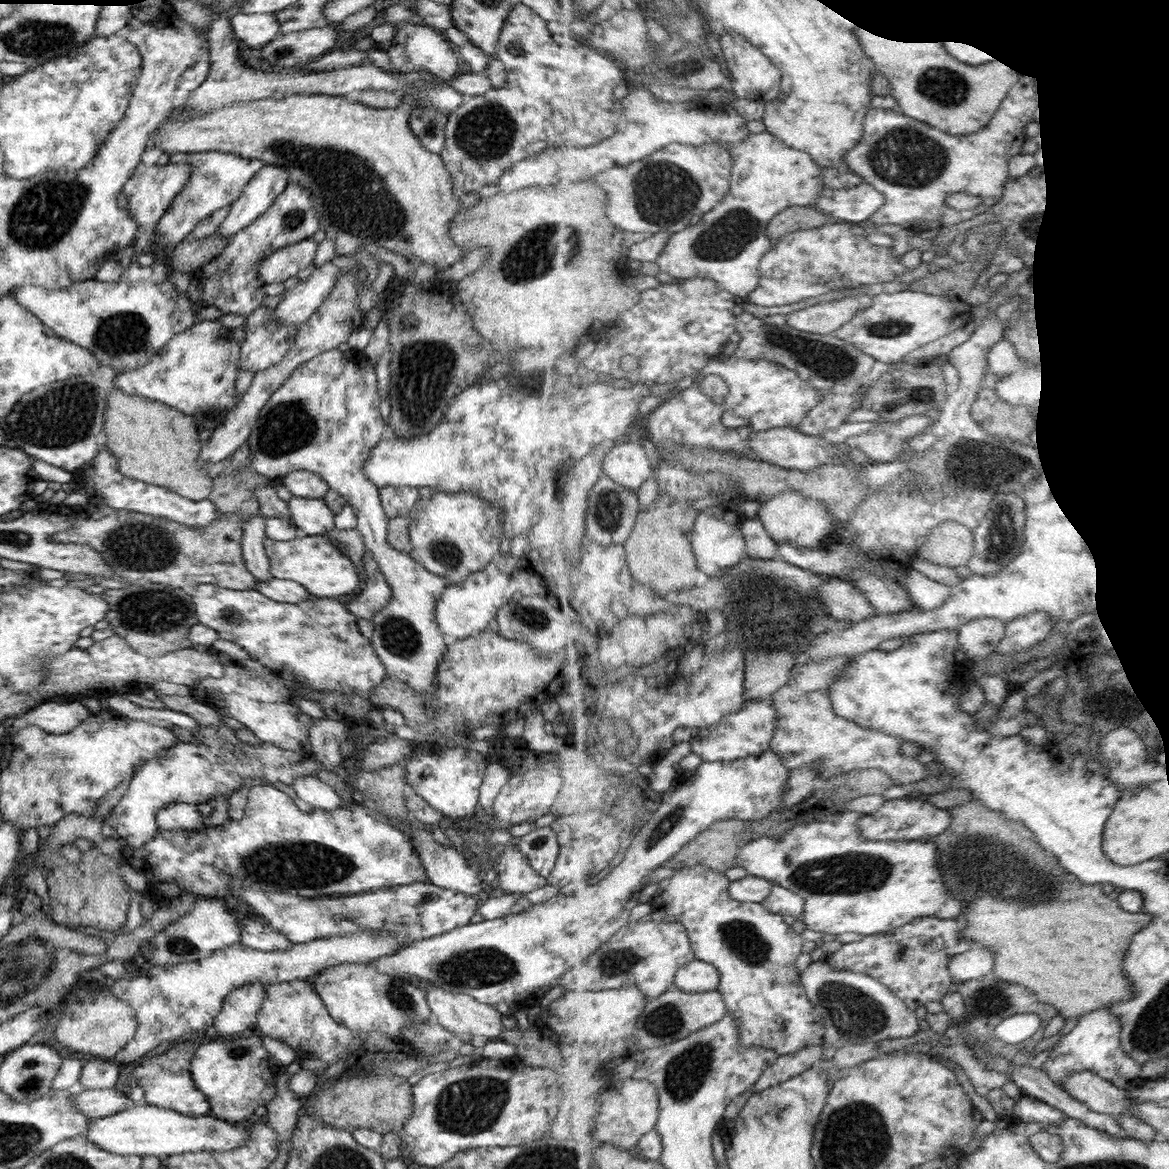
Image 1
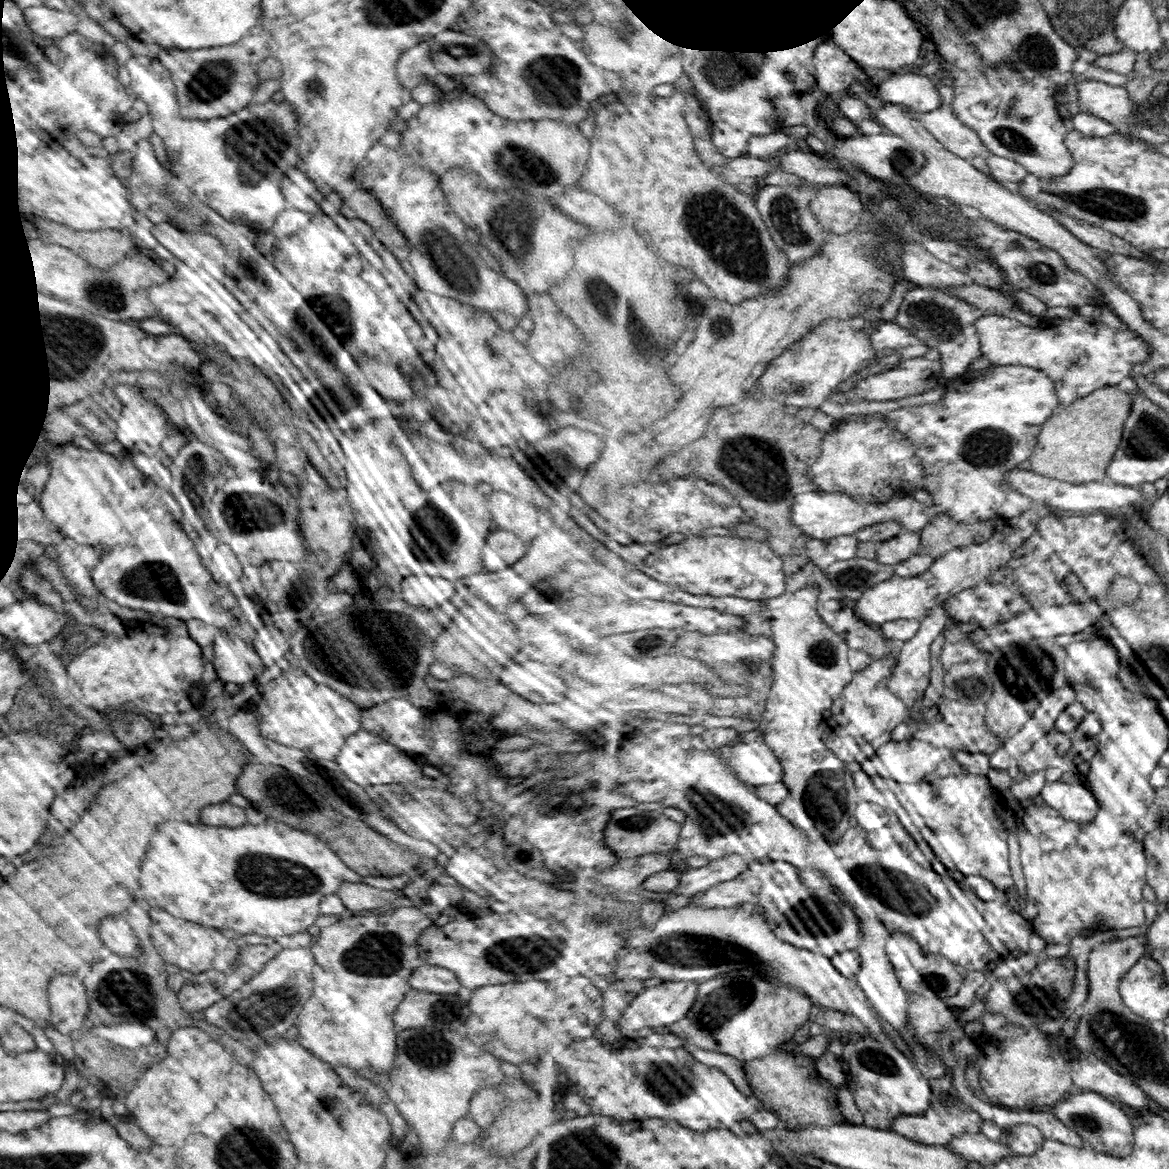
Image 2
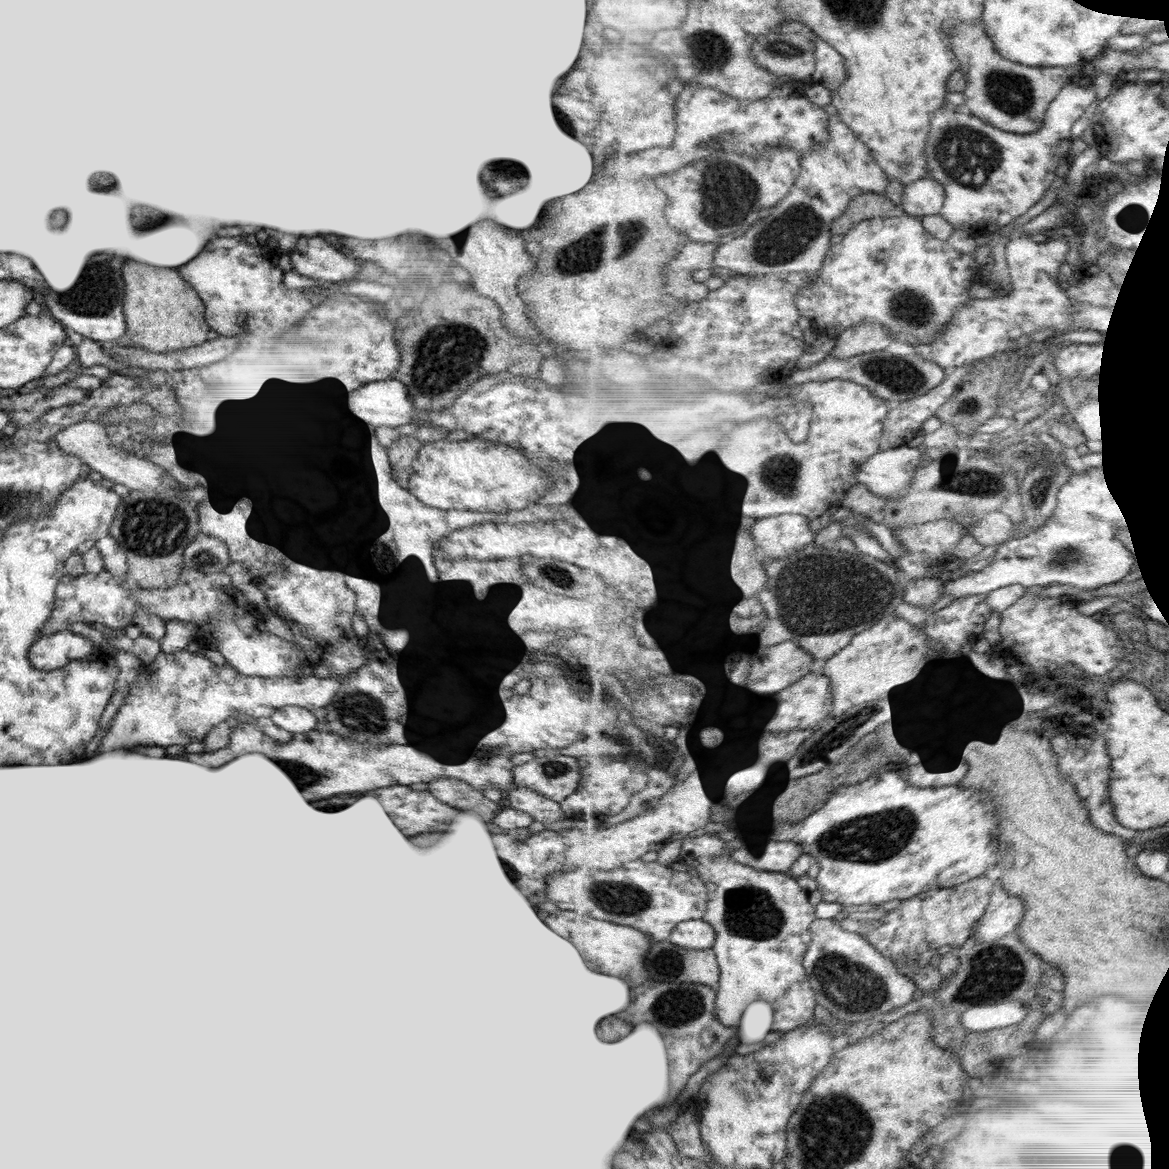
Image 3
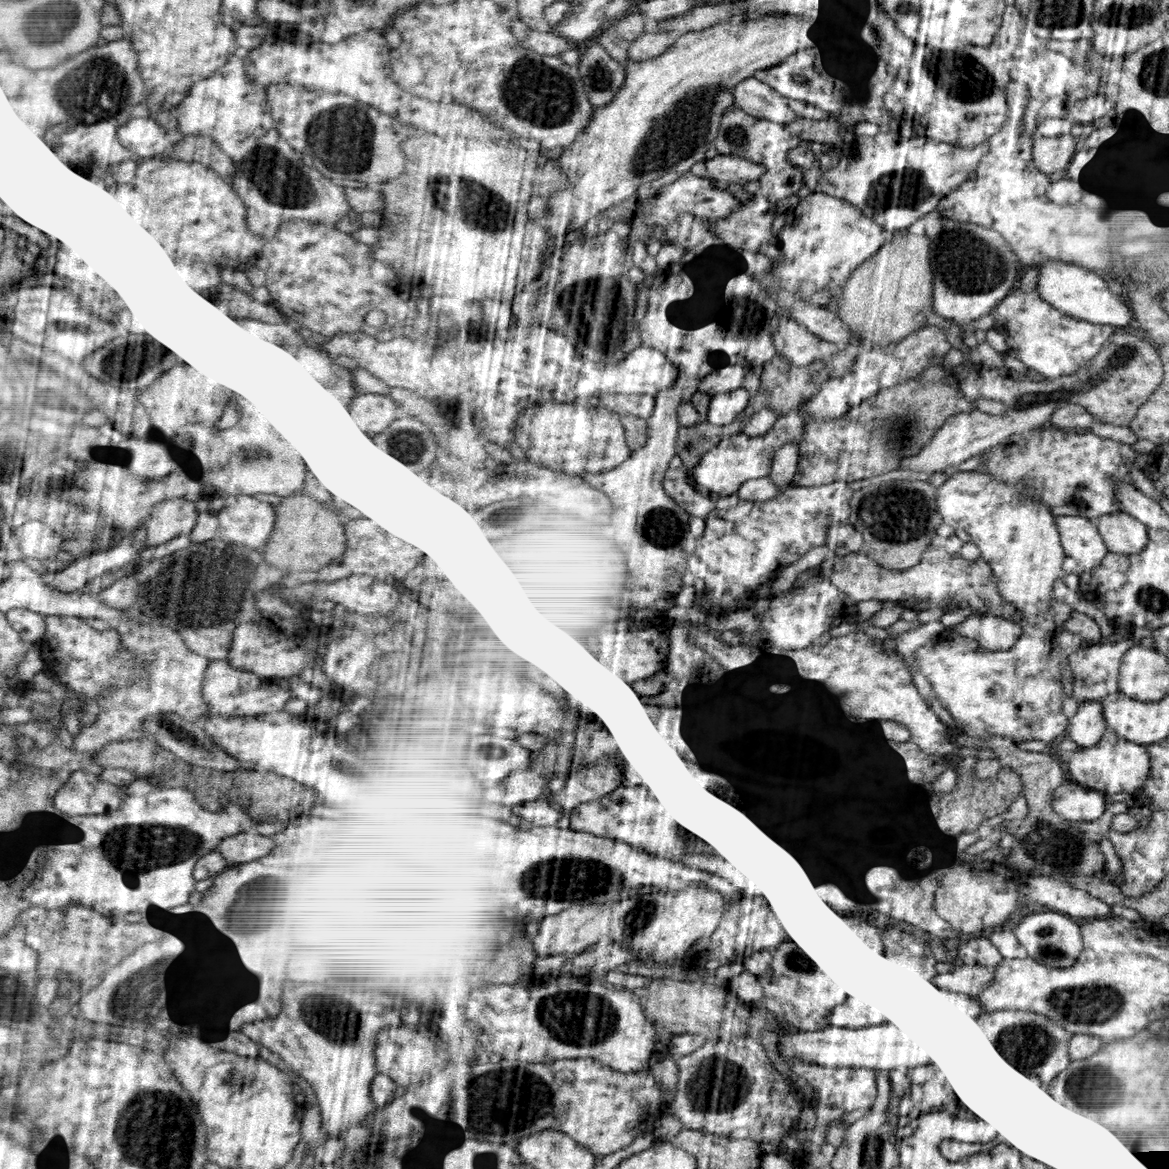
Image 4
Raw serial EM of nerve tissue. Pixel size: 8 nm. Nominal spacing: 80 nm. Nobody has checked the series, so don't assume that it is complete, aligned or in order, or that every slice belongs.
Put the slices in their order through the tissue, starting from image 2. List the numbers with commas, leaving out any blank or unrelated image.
2, 3, 4, 1

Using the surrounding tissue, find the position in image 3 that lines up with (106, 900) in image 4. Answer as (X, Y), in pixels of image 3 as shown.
(902, 884)

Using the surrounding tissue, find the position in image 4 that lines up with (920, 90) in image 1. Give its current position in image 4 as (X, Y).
(79, 21)

